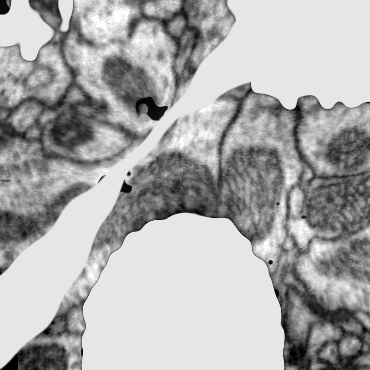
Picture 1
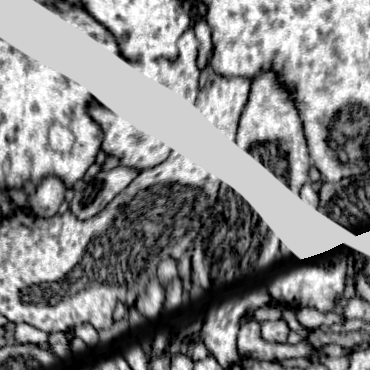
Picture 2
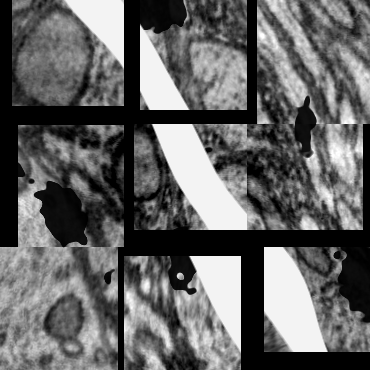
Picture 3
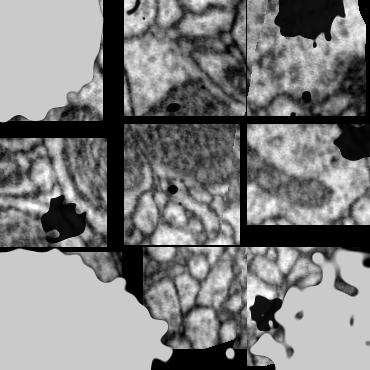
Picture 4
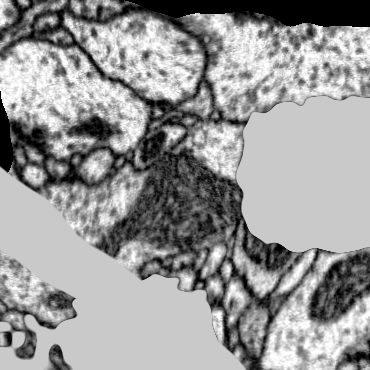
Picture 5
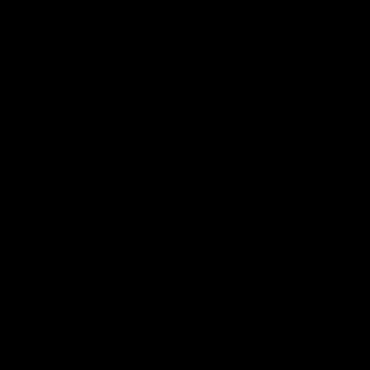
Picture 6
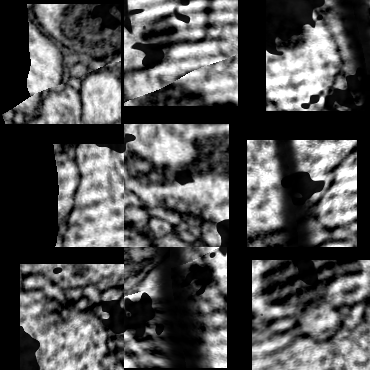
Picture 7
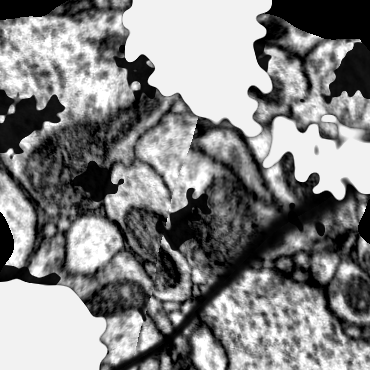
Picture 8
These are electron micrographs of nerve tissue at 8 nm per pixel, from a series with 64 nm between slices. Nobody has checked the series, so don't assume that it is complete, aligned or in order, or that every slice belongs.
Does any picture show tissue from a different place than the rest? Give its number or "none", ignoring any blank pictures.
3

